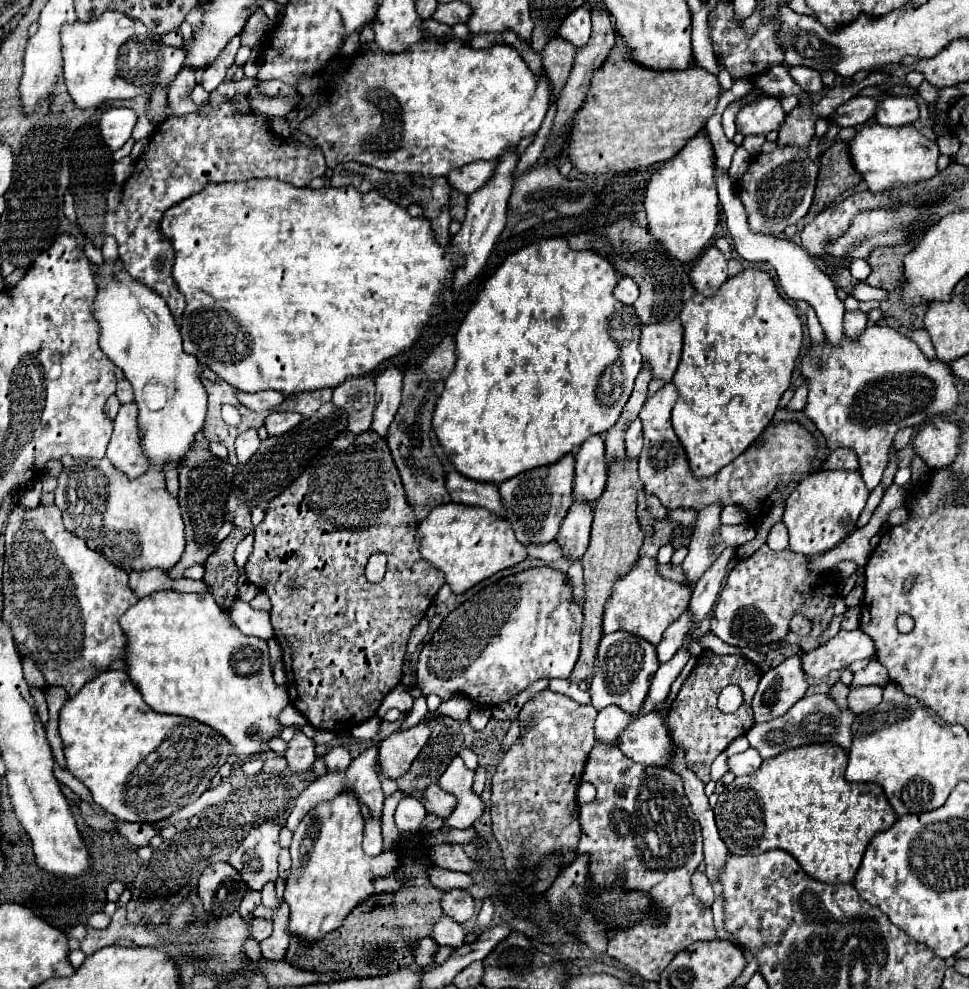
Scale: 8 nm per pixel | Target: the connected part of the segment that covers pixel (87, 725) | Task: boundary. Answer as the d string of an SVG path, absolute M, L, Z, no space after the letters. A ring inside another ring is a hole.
M123 670L101 672L99 678L89 680L73 698L69 698L59 710L59 736L63 740L65 768L85 784L95 804L107 814L117 816L121 822L155 824L165 820L211 788L211 780L231 756L231 744L227 744L225 736L213 728L191 718L153 712Z

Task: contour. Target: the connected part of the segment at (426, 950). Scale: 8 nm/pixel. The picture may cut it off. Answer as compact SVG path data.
M429 936L427 938L417 938L417 942L415 942L415 954L413 954L417 966L429 966L429 964L433 964L431 958L433 958L435 950L437 950L437 944Z

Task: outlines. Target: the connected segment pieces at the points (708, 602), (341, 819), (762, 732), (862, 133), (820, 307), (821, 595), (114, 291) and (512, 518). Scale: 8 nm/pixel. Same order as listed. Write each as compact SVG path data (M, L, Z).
M725 548L723 554L713 562L713 566L695 584L691 604L689 604L689 610L695 616L695 626L711 612L711 608L713 608L717 596L719 596L721 580L727 572L727 564L731 562L731 556L735 556L735 548Z
M339 794L335 800L321 802L317 808L313 808L299 824L299 828L293 832L291 842L291 874L287 876L285 894L283 900L289 906L289 924L287 932L295 938L299 938L303 944L315 944L329 932L337 930L347 914L357 908L363 900L375 894L371 878L375 872L381 872L385 876L387 872L393 871L398 866L399 854L397 851L382 852L379 856L367 856L361 848L363 840L363 816L359 812L359 800L351 794Z
M811 694L799 700L785 716L763 724L753 724L753 728L747 732L747 740L755 750L759 750L763 758L773 758L789 748L799 748L807 744L839 744L845 748L845 752L849 752L853 720L855 714L851 710L839 708L829 694Z
M863 124L849 142L849 154L853 168L863 176L871 192L881 192L883 188L911 184L929 180L937 174L939 148L935 140L925 138L915 126L887 128L881 124Z
M715 172L715 180L717 180L717 190L719 190L719 202L723 206L723 216L725 216L725 224L729 230L729 236L733 240L733 248L735 252L747 260L747 262L769 262L779 278L781 288L785 290L785 294L791 300L805 300L809 302L809 306L817 312L817 318L823 326L823 332L827 336L827 340L831 340L833 344L839 344L839 340L843 338L843 312L845 306L843 302L837 298L837 286L833 284L833 280L821 270L819 262L801 246L797 246L795 242L787 240L787 238L775 238L763 232L753 232L747 224L747 214L745 208L741 204L741 200L735 194L735 186L731 182L731 178L727 174Z
M763 544L753 556L739 560L731 570L719 602L713 608L709 632L729 646L759 650L761 646L779 642L787 636L793 614L799 612L809 620L821 616L835 598L835 594L829 596L825 588L837 588L831 574L813 574L807 570L805 556L799 556L789 548L775 552Z
M121 258L117 260L105 260L99 266L99 280L97 284L97 296L95 296L95 320L99 320L99 344L101 350L113 360L117 368L123 370L125 378L131 382L135 390L135 402L139 404L139 428L141 428L141 444L145 456L151 460L151 466L165 468L169 462L179 466L193 446L195 434L201 430L205 422L205 410L207 410L207 392L199 380L197 374L197 358L183 352L181 344L181 332L167 308L167 304L161 300L155 290L147 288L139 280L135 280L127 270Z
M567 454L557 464L523 472L497 486L499 496L503 500L503 508L505 508L503 518L511 524L517 540L523 546L547 544L555 540L559 526L569 506L573 504L573 478L575 478L573 466L575 466L575 460L571 454Z

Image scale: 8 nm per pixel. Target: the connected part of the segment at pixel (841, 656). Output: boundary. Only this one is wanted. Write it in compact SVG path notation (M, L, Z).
M841 630L827 644L803 652L801 668L807 676L819 682L829 674L829 670L841 670L843 666L849 666L855 660L871 658L873 654L875 654L875 644L867 634L863 634L861 630L851 630L851 632Z

